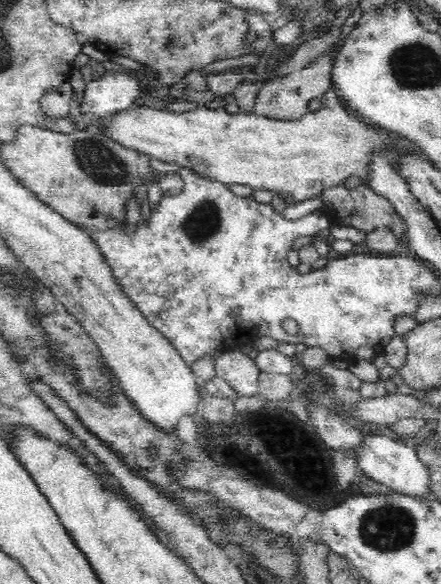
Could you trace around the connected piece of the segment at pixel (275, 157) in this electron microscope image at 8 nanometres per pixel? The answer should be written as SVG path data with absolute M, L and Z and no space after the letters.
M330 86L330 92L324 92L321 99L322 107L313 113L307 112L298 120L276 120L240 112L228 114L223 107L209 109L198 106L190 112L181 113L150 107L130 107L100 121L105 124L106 135L125 148L132 148L166 163L174 163L224 185L246 185L254 192L270 190L275 195L292 197L299 203L321 197L327 190L344 185L351 177L358 177L362 179L363 185L369 185L376 155L387 155L396 147L392 131L376 128L376 125L369 125L348 114L334 93L334 87Z

